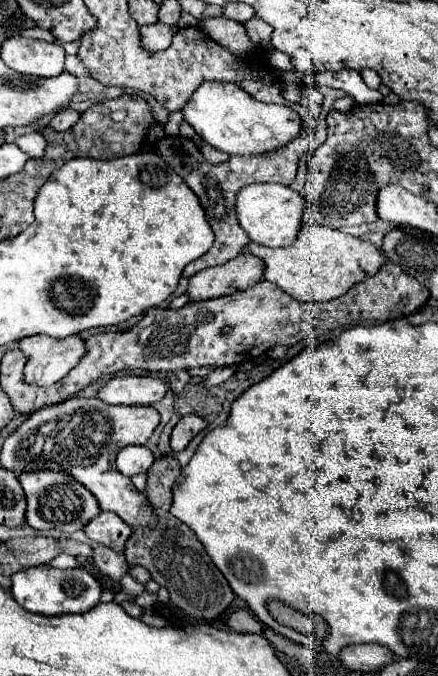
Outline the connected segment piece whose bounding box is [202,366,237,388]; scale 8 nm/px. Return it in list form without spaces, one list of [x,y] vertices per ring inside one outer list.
[[[232,366],[218,367],[214,369],[202,382],[204,386],[211,387],[219,385],[226,380],[228,380],[236,372],[237,367],[235,366],[235,371]]]

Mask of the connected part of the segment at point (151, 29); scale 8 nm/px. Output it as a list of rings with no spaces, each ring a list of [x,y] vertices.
[[[156,23],[156,25],[148,25],[148,27],[140,27],[142,45],[150,53],[154,53],[154,51],[158,53],[158,49],[168,49],[174,33],[176,33],[176,29],[166,25],[166,23]]]

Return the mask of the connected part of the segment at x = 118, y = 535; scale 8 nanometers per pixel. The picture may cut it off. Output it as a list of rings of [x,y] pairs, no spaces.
[[[102,511],[98,517],[94,517],[84,527],[84,531],[92,541],[102,543],[118,553],[124,553],[126,541],[132,533],[132,529],[120,517],[116,517],[116,513],[110,513],[110,511]]]

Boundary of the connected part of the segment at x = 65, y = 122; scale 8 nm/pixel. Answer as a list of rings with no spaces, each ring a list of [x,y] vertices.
[[[68,107],[68,109],[62,109],[60,113],[54,115],[50,127],[56,129],[56,131],[66,131],[66,129],[70,129],[70,127],[78,121],[78,117],[80,117],[78,111],[74,111],[74,109],[70,109],[70,107]]]

